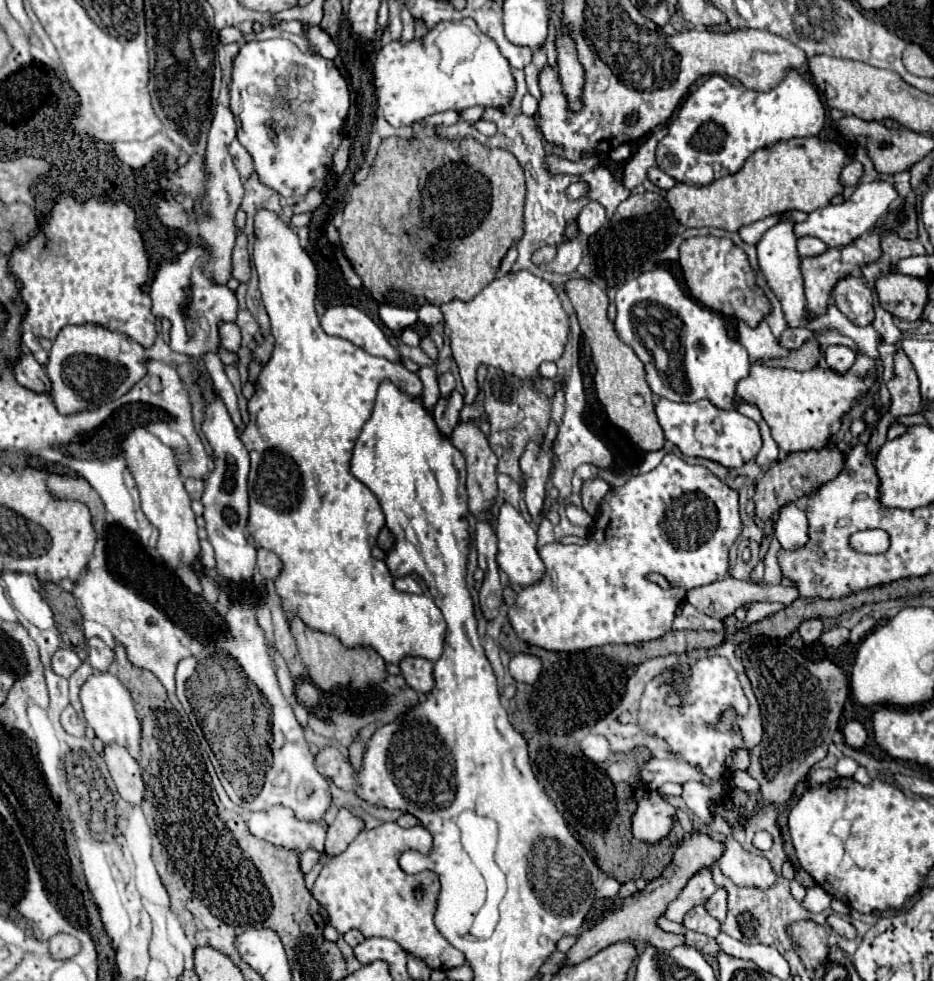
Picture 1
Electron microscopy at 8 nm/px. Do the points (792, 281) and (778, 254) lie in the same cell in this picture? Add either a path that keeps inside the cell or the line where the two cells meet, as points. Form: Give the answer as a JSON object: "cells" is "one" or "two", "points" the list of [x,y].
{"cells":"one","points":[[787,278]]}

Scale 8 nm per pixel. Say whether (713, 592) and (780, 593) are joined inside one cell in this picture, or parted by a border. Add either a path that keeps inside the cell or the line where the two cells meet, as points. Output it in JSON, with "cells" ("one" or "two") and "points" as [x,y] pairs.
{"cells":"one","points":[[740,589]]}

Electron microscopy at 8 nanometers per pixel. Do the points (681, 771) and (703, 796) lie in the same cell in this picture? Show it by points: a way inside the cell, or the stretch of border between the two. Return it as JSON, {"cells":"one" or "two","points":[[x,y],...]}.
{"cells":"two","points":[[683,785],[687,782],[698,782],[702,785],[705,785],[706,787],[711,787],[714,785]]}

